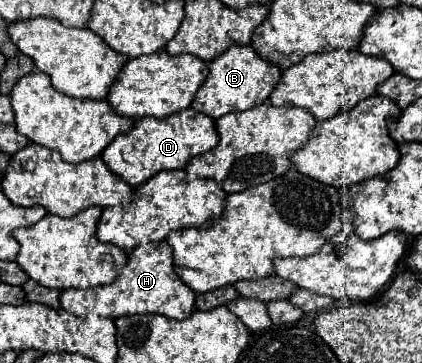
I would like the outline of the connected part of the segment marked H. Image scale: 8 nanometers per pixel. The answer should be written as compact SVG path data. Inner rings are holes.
M167 241L137 245L127 257L127 265L119 271L119 277L111 285L91 287L91 289L65 289L61 291L61 307L73 315L85 315L89 311L117 319L123 315L139 313L159 313L171 319L185 319L193 311L195 291L191 291L173 271L173 255Z

